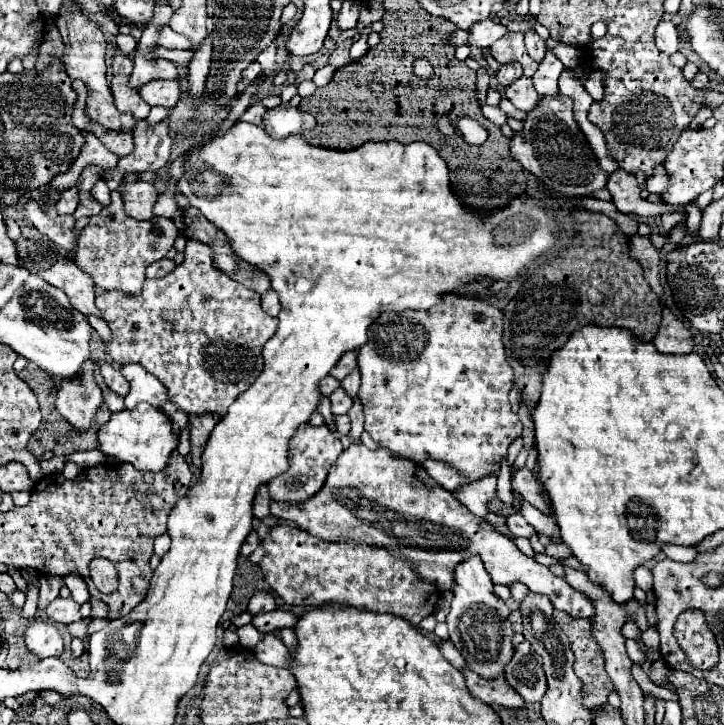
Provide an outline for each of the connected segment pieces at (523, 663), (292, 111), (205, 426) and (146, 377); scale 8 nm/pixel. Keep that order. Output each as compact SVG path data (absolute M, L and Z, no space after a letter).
M527 641L517 645L513 661L505 667L505 679L527 703L537 703L545 695L547 683L541 657L533 653Z
M279 105L265 113L263 117L265 131L275 139L285 139L289 135L297 135L305 129L315 127L315 117L291 105Z
M197 415L197 417L189 417L189 423L191 423L191 455L193 455L193 465L199 467L201 461L201 453L203 453L203 447L217 423L217 415Z
M123 365L121 373L131 385L131 391L125 397L125 409L133 409L139 401L145 401L161 409L161 405L169 401L165 385L157 381L157 377L153 377L149 371L145 371L141 365Z

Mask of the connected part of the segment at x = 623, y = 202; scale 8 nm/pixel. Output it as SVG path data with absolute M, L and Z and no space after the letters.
M617 169L609 175L607 189L613 195L613 203L621 213L651 217L651 215L663 215L667 212L683 209L683 206L674 207L668 204L649 203L647 199L641 199L635 175L625 173L623 169Z

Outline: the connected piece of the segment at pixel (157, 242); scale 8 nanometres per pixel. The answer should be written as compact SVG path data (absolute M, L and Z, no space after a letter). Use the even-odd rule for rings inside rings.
M119 189L111 191L111 205L99 215L91 217L91 221L77 237L75 263L93 277L97 287L117 289L129 295L141 291L147 279L145 269L157 259L163 259L179 235L169 217L155 217L153 221L137 221L129 217L123 209L123 197ZM91 221L101 221L101 225L91 225Z

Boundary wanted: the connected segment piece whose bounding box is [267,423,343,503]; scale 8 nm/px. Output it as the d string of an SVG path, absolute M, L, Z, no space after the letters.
M307 423L297 429L297 433L293 435L289 445L291 445L289 447L289 461L291 461L289 471L285 471L283 475L269 481L267 487L269 487L269 493L275 501L301 503L301 501L313 497L317 493L317 489L321 489L321 485L325 483L327 471L333 465L333 461L341 455L343 445L337 437L333 437L333 433L327 429L327 425L313 427L313 425L307 425Z

